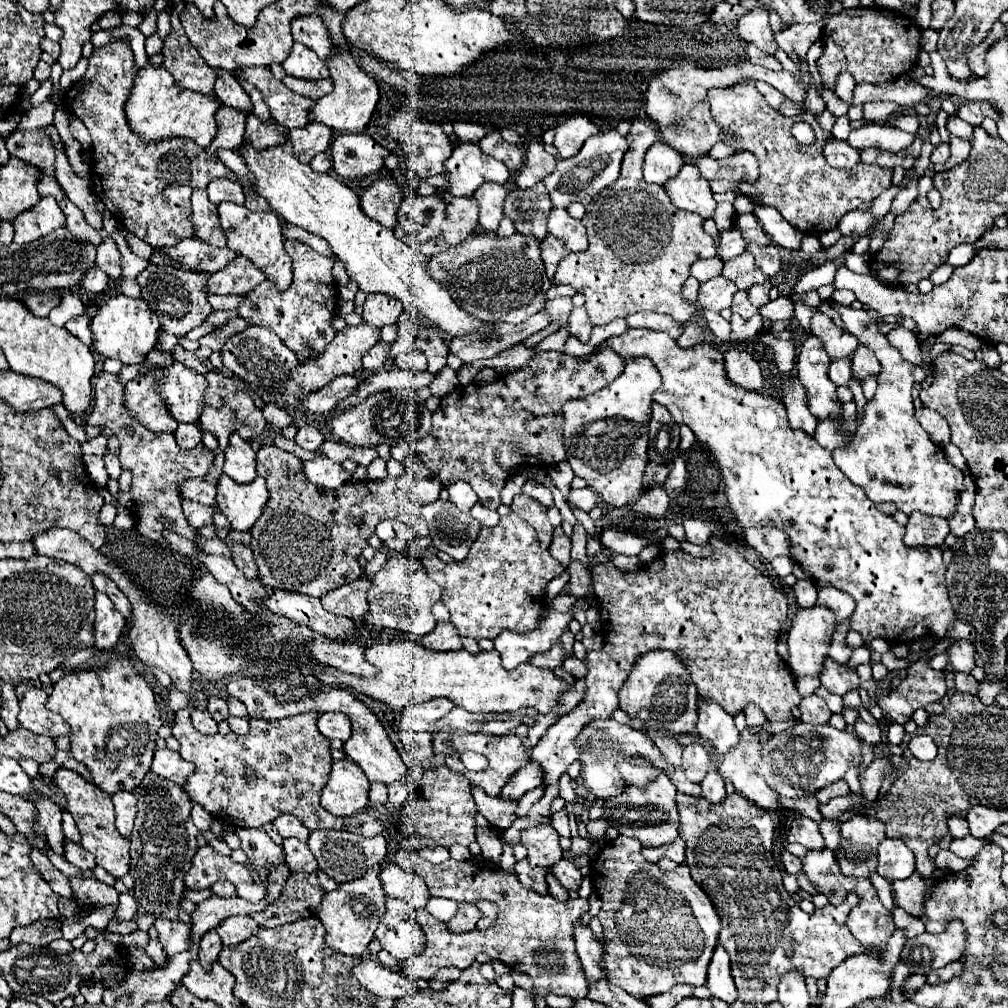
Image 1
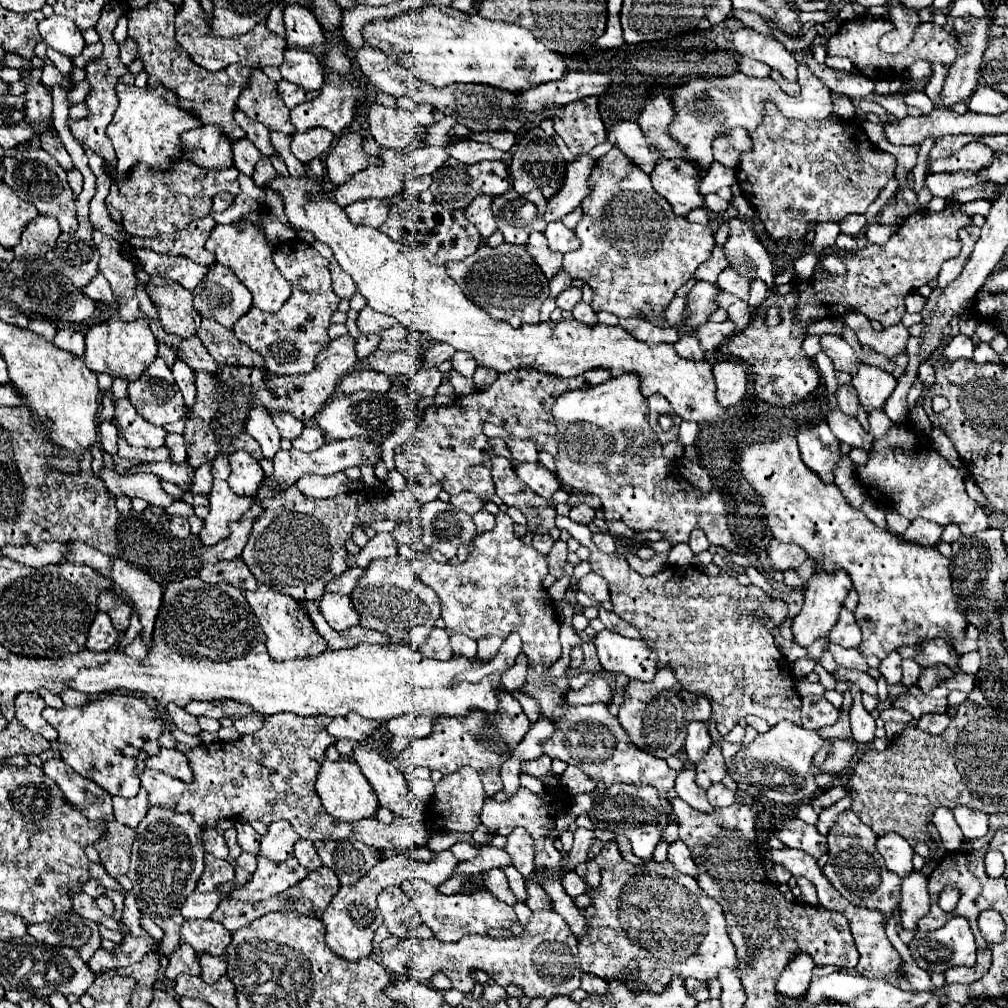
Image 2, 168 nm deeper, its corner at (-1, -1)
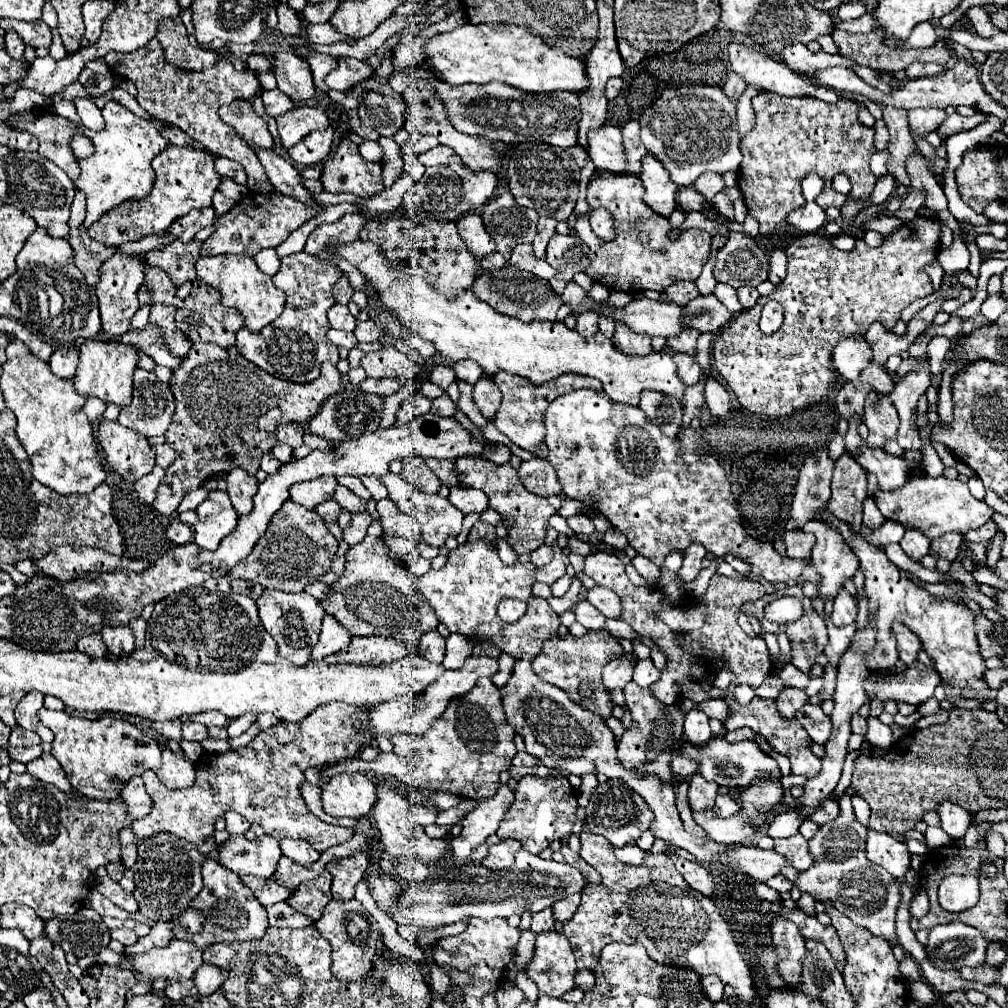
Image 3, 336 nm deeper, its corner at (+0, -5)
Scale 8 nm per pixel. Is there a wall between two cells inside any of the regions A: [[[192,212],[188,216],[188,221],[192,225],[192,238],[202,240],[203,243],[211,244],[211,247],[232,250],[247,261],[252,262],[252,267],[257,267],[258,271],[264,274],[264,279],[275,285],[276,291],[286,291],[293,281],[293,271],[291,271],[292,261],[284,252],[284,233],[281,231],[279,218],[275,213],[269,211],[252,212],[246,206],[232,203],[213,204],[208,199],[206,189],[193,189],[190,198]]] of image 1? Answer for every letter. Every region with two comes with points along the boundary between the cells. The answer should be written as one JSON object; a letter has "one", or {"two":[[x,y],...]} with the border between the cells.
{"A":{"two":[[218,205],[218,225],[223,232],[226,246]]}}

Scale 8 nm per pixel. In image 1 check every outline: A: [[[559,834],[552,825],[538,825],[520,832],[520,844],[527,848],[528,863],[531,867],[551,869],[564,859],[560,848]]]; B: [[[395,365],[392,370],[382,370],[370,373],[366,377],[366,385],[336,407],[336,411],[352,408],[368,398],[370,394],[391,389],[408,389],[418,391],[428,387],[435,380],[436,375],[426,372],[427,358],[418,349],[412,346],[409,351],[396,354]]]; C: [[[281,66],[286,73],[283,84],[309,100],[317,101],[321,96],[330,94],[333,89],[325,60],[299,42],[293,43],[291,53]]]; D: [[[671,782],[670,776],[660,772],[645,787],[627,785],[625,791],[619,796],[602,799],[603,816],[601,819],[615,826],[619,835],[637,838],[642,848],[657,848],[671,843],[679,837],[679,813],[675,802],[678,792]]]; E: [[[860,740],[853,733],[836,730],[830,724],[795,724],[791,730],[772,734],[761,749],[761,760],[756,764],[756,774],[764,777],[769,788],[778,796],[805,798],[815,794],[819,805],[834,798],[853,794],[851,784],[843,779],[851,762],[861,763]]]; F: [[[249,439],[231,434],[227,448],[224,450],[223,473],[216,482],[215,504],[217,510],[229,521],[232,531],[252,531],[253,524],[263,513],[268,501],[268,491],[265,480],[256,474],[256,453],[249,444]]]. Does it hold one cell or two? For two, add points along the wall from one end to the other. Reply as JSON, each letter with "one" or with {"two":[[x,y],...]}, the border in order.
{"A":"one","B":{"two":[[394,367],[397,366],[413,372],[425,371]]},"C":{"two":[[286,75],[302,79],[316,80],[328,78]]},"D":"one","E":{"two":[[842,779],[837,779],[814,793]]},"F":{"two":[[224,473],[238,483],[246,484],[257,474]]}}

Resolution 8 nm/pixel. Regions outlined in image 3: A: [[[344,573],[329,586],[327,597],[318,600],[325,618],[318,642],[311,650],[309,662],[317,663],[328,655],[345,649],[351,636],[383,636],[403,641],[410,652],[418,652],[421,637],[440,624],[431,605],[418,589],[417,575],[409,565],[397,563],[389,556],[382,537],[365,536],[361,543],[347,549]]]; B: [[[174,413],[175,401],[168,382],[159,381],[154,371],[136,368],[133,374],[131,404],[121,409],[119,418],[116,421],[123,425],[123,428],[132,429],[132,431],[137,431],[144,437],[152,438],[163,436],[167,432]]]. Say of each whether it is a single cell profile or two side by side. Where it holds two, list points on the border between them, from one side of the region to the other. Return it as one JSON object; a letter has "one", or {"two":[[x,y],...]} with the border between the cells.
{"A":{"two":[[325,614],[330,614],[351,635]]},"B":"one"}

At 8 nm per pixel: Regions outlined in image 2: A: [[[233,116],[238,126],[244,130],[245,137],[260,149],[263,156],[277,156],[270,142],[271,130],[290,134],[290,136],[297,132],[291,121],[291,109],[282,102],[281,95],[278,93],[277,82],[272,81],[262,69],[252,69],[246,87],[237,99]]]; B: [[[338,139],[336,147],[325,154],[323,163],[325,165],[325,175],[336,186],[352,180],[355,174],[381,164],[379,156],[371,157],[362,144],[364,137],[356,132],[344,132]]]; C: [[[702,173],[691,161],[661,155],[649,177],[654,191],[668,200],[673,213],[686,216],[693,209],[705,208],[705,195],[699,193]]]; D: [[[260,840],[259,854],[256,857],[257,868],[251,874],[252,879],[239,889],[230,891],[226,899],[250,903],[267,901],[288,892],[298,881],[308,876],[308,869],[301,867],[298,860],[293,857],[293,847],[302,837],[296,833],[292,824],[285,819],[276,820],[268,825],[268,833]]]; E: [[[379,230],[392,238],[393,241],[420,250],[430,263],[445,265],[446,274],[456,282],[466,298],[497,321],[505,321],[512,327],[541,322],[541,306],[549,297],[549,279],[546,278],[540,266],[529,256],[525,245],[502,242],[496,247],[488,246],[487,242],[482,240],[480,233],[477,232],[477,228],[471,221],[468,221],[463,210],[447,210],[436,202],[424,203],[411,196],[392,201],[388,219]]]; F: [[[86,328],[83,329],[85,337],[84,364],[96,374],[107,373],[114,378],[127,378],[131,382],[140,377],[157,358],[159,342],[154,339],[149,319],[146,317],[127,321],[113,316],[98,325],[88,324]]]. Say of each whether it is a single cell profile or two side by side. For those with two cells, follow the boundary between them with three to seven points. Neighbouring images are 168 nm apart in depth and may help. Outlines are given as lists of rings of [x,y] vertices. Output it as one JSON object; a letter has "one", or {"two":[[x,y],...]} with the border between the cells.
{"A":{"two":[[235,107],[253,119],[271,129]]},"B":"one","C":"one","D":{"two":[[259,854],[265,855],[274,861],[292,857]]},"E":{"two":[[482,240],[474,252],[461,260],[450,260],[444,264]]},"F":"one"}

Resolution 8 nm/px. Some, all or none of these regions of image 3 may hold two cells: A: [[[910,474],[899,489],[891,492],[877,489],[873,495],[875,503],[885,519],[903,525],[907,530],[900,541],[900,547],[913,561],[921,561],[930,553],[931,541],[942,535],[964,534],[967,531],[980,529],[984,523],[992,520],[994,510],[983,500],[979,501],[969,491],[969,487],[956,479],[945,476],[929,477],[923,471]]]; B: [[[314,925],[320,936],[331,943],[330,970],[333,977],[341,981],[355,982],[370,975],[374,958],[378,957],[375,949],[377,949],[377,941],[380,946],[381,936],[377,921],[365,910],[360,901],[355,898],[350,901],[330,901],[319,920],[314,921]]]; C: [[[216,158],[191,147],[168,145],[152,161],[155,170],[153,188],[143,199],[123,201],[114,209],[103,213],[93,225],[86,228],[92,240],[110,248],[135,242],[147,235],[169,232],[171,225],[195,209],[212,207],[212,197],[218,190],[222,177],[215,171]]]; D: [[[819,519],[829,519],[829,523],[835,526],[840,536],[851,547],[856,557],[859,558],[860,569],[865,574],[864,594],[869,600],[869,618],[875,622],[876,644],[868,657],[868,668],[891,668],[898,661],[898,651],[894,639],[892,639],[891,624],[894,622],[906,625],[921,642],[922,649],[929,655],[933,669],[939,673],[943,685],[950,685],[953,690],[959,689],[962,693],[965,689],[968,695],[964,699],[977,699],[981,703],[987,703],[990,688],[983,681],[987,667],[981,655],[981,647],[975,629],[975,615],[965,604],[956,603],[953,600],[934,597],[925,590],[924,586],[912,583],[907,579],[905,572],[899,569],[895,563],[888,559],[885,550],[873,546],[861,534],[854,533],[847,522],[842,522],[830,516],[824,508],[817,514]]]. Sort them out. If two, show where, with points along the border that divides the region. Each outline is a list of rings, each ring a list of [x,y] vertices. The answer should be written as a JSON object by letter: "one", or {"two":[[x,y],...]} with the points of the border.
{"A":{"two":[[907,530],[909,528],[917,528],[930,541]]},"B":"one","C":"one","D":"one"}

